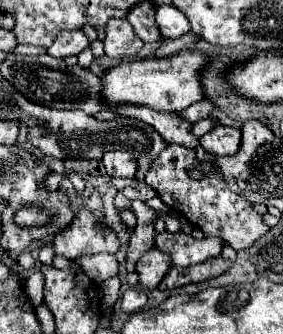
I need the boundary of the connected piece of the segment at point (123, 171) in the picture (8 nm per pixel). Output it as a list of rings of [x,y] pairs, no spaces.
[[[110,151],[102,159],[106,173],[112,177],[134,177],[136,175],[136,159],[126,151]]]

